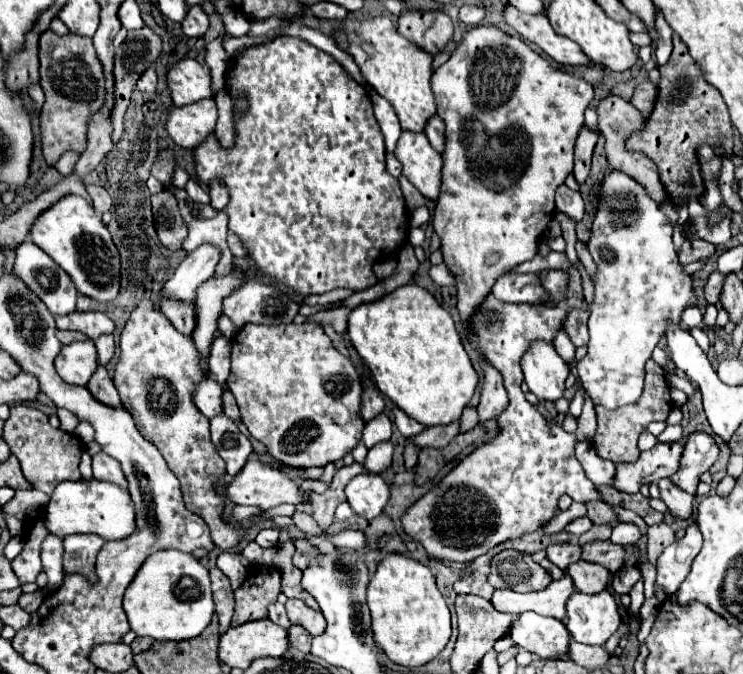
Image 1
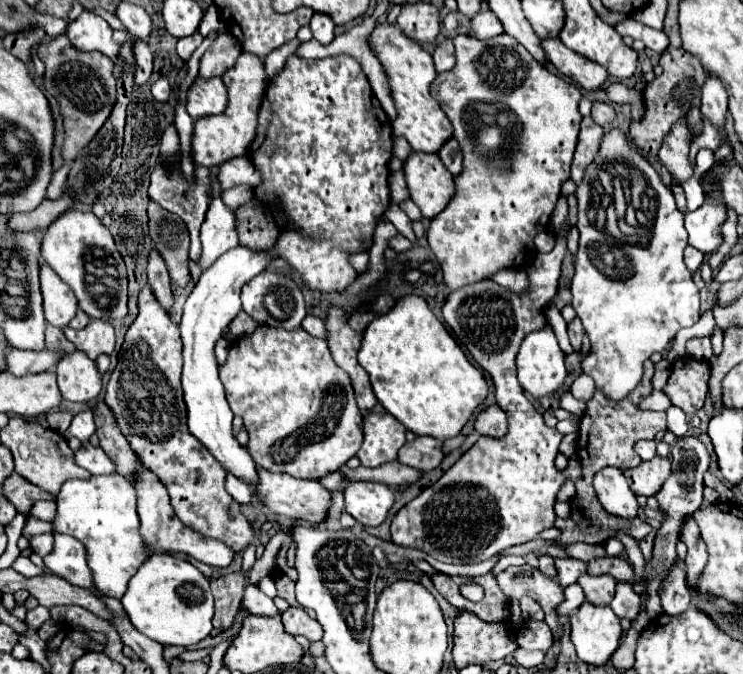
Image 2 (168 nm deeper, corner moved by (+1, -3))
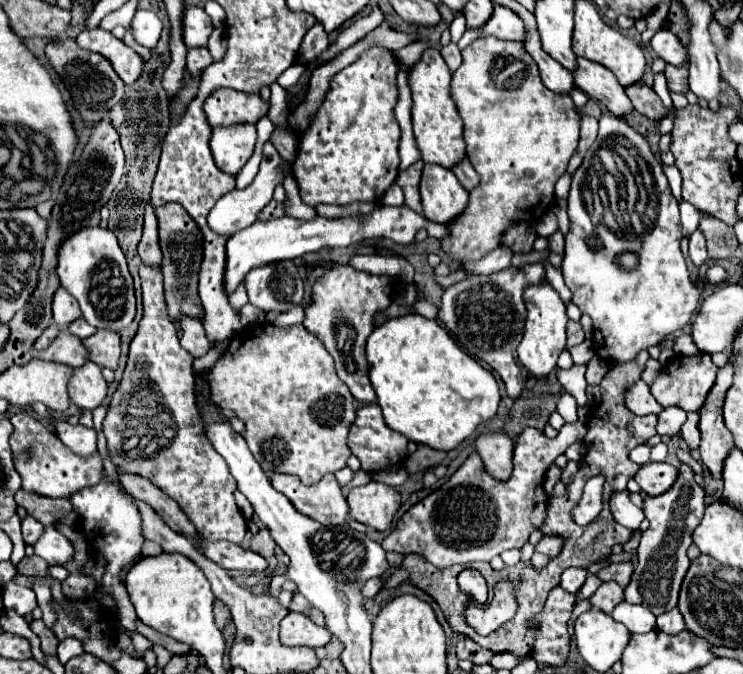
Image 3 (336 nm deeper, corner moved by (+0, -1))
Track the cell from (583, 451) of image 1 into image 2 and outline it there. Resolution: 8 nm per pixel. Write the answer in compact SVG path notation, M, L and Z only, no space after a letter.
M606 467L606 469L598 471L598 475L594 477L594 489L598 493L602 507L610 515L616 515L622 519L638 517L636 495L628 487L622 471L618 471L614 467Z

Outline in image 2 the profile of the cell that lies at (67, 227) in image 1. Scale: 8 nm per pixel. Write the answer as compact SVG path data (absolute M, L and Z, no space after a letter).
M66 211L42 235L42 257L56 275L70 285L80 309L102 321L124 319L128 315L126 265L118 253L112 233L92 211Z

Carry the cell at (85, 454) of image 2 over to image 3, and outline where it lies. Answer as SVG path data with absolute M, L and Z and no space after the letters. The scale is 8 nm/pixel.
M59 421L55 425L57 437L79 457L91 457L97 453L97 435L93 429L87 429L83 425L69 425L65 421Z

